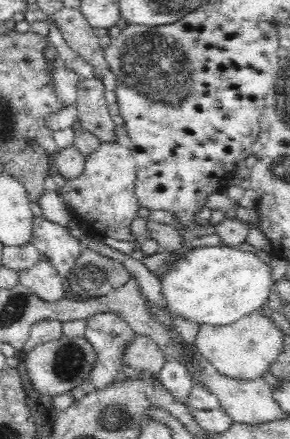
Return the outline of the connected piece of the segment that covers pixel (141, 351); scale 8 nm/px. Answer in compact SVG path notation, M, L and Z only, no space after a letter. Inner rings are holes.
M133 334L131 344L125 348L123 361L131 368L158 376L165 366L167 355L148 336Z

